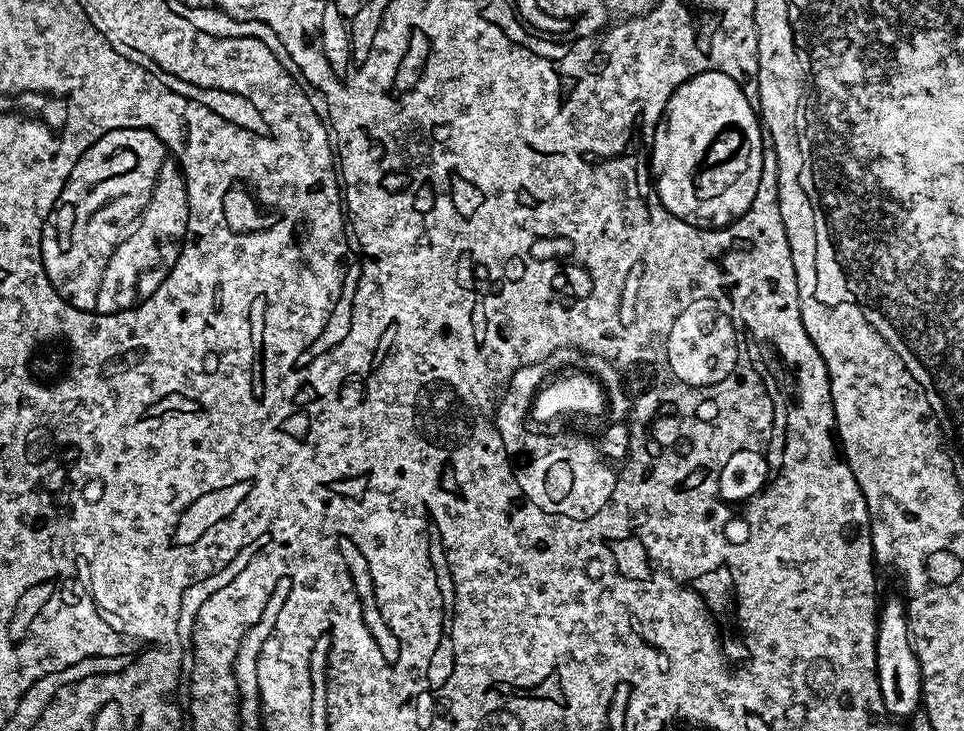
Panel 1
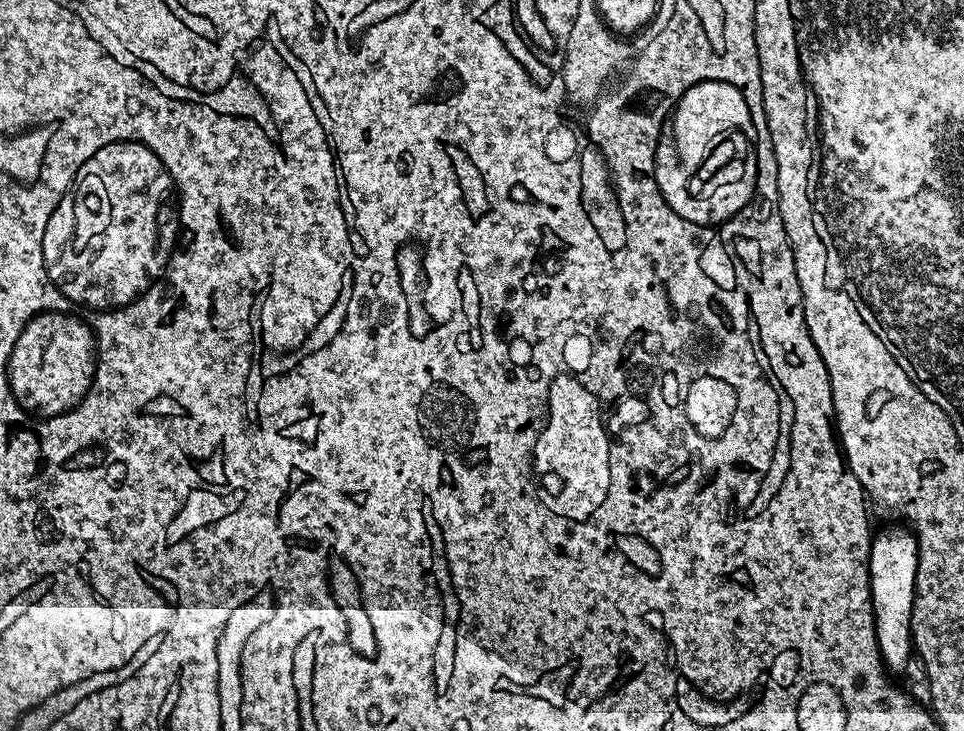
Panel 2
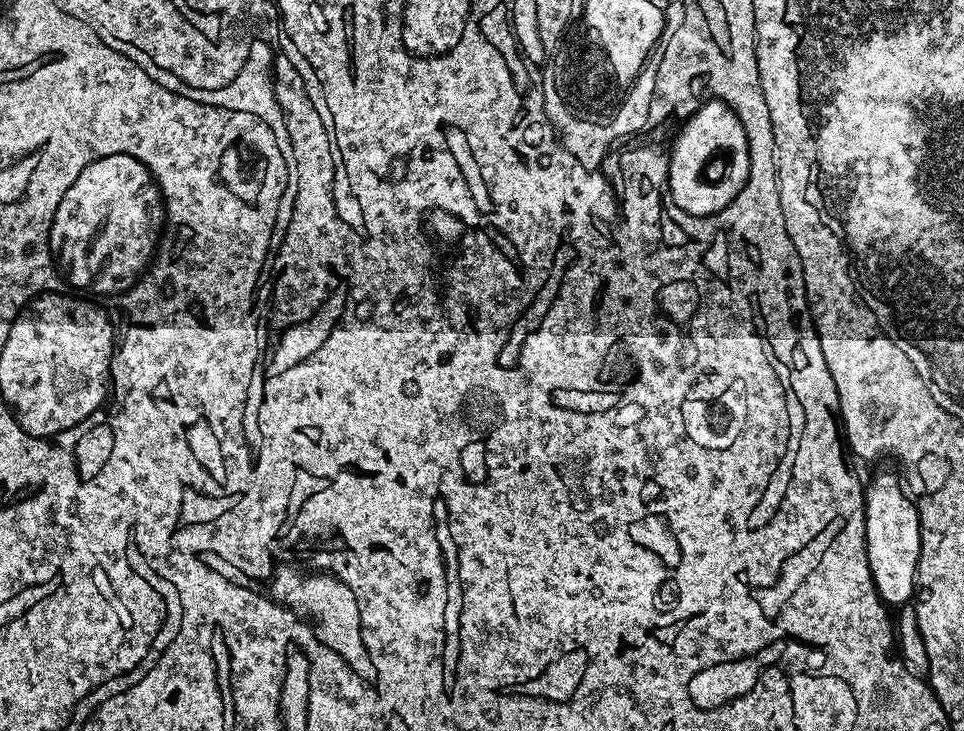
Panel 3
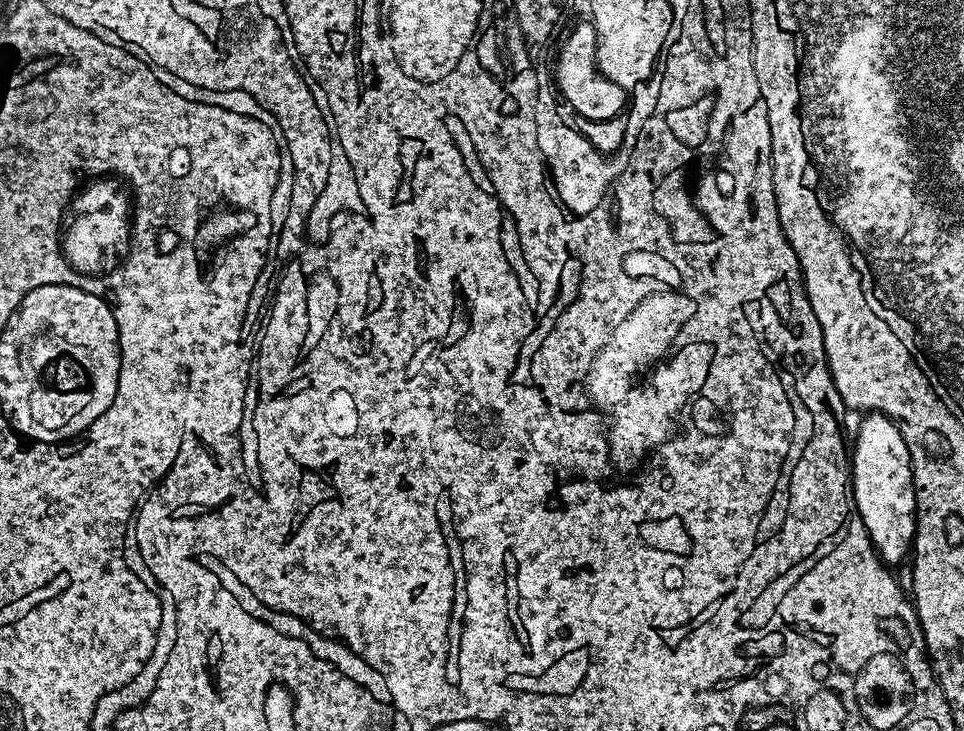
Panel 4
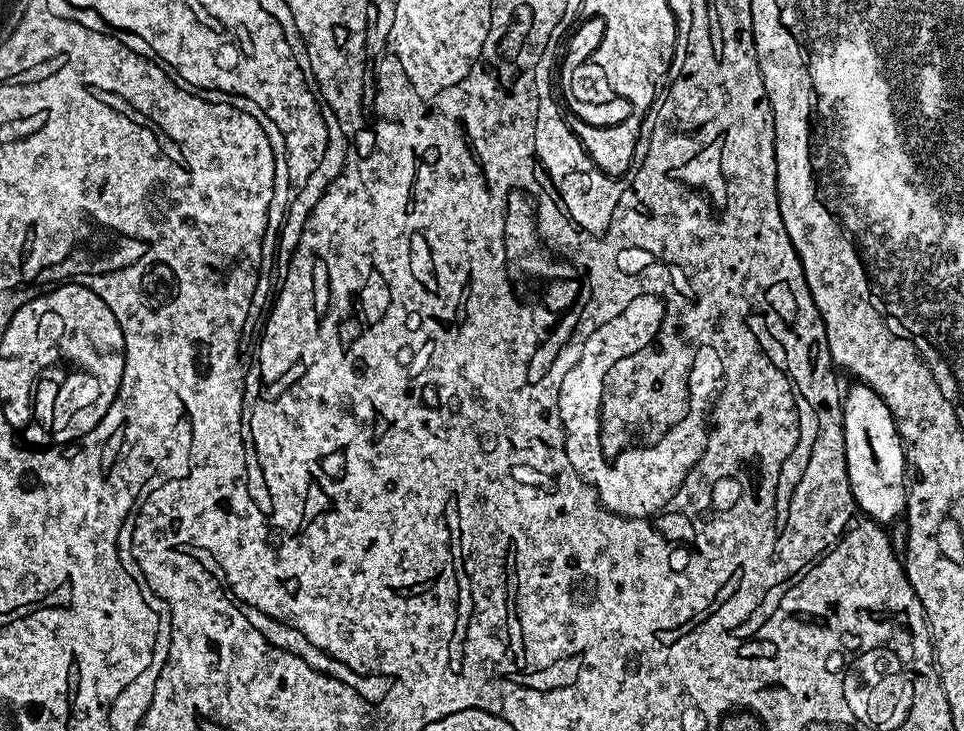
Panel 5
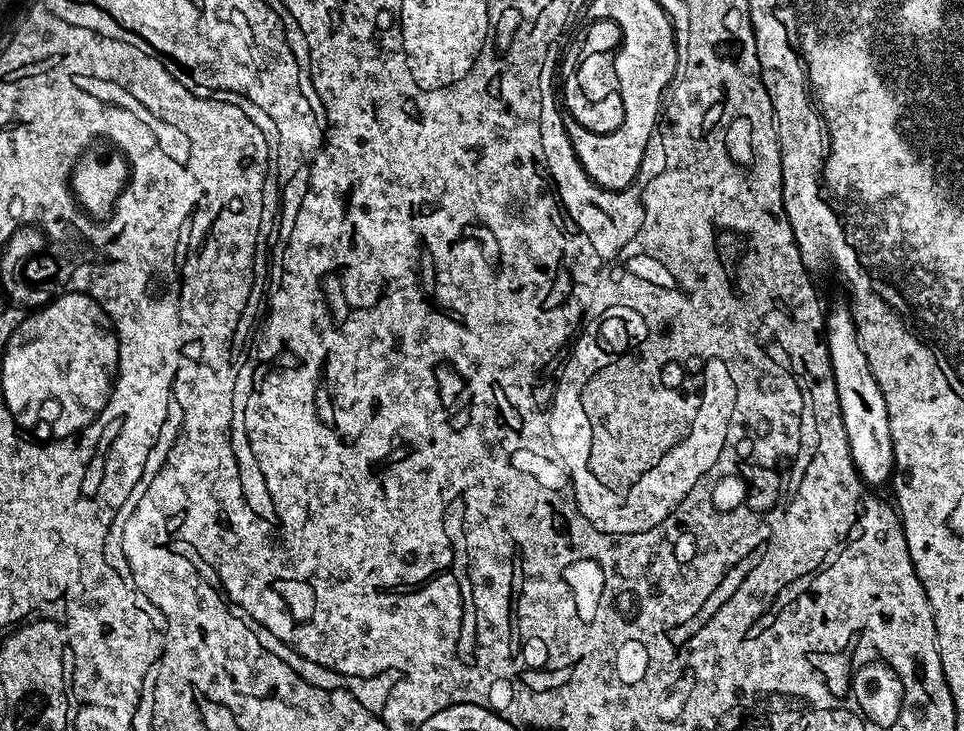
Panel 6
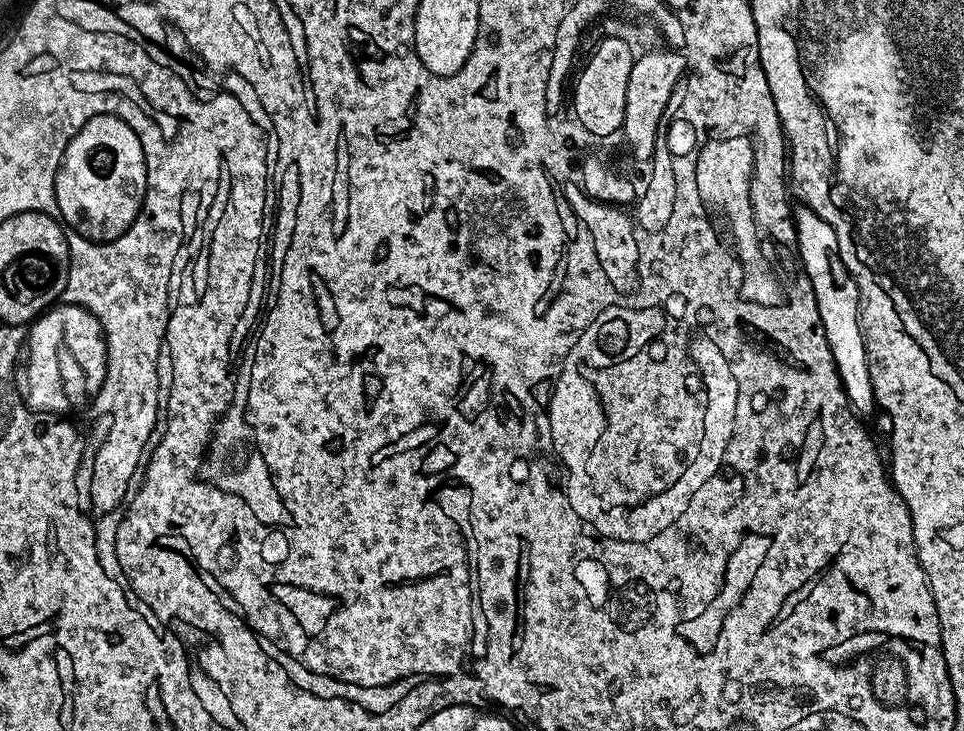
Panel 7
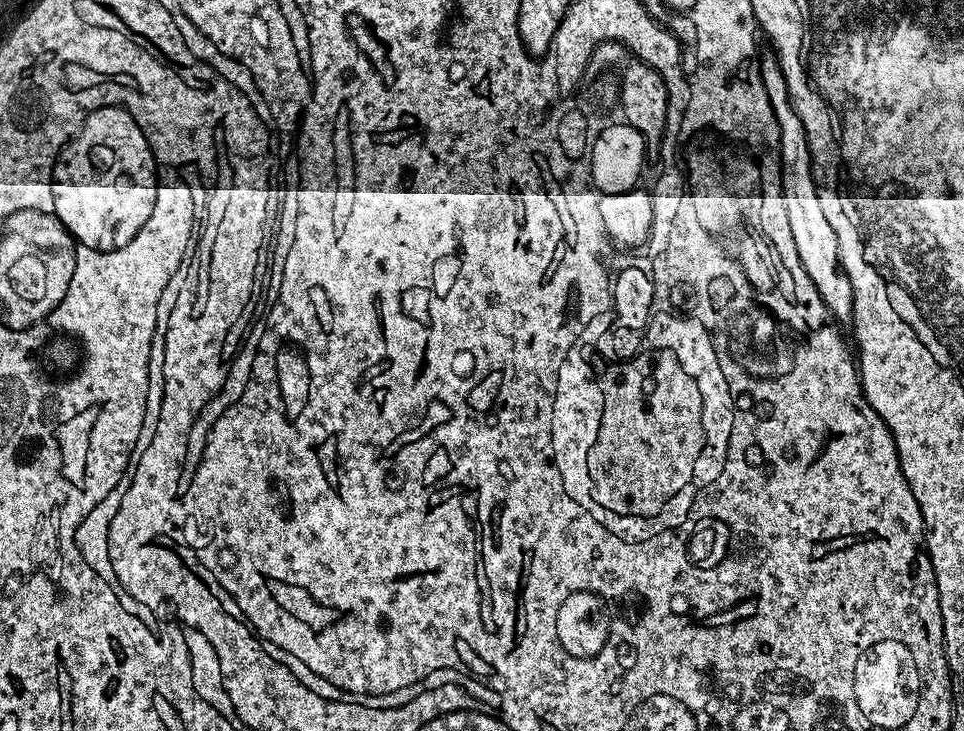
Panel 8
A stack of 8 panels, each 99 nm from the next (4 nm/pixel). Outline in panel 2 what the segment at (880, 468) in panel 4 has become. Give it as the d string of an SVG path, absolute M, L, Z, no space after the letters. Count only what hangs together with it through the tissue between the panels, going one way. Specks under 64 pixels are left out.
M907 527L904 528L888 528L885 532L877 531L872 538L872 549L868 555L868 577L870 578L870 586L872 587L872 613L874 614L874 626L876 627L876 641L878 642L878 650L880 658L884 662L884 667L889 673L895 674L900 672L908 664L908 659L913 659L914 645L912 642L912 611L914 610L914 602L916 601L916 571L918 570L918 541Z

